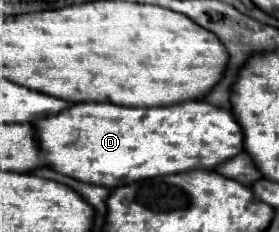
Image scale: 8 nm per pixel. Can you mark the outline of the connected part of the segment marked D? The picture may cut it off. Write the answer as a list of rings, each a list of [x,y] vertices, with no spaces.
[[[186,101],[170,107],[148,109],[120,107],[114,103],[74,103],[58,115],[36,121],[34,127],[38,135],[38,145],[42,147],[42,157],[52,169],[72,179],[102,185],[108,189],[170,173],[174,175],[194,169],[214,171],[218,165],[244,151],[244,133],[234,113],[206,101]]]

